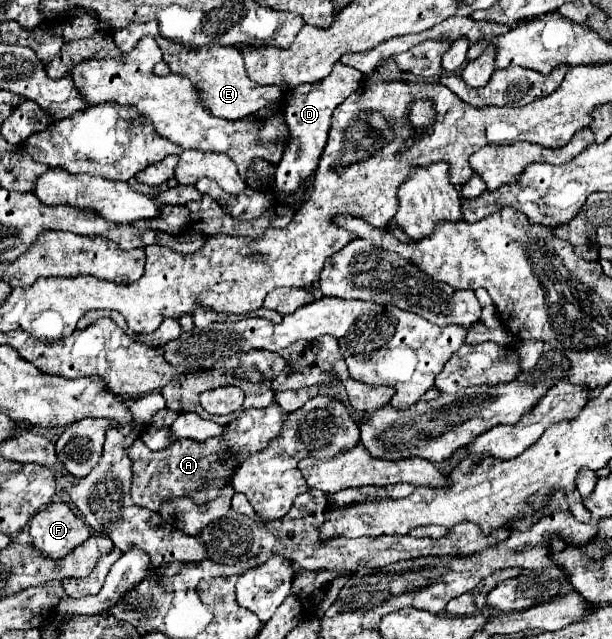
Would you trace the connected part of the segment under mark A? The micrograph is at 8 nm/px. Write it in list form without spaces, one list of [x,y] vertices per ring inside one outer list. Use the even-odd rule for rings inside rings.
[[[209,438],[205,442],[195,440],[177,440],[165,450],[149,450],[141,440],[137,440],[127,452],[133,460],[133,484],[131,498],[135,504],[141,504],[147,510],[157,512],[161,502],[169,502],[169,498],[181,498],[189,494],[193,502],[211,502],[219,498],[221,486],[231,484],[233,470],[237,470],[237,462],[225,462],[225,442],[219,438]]]

